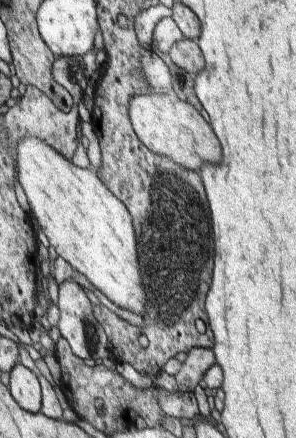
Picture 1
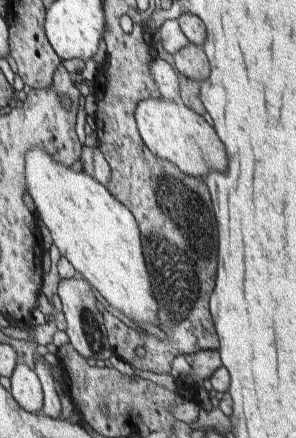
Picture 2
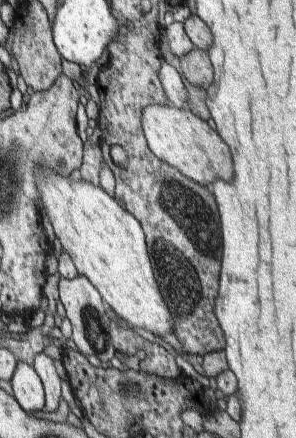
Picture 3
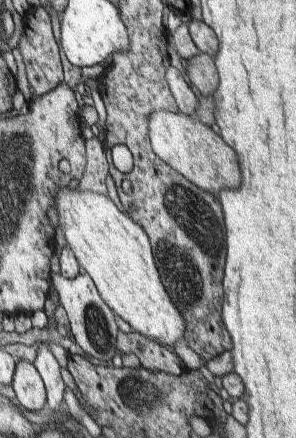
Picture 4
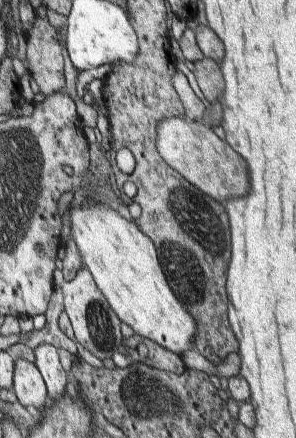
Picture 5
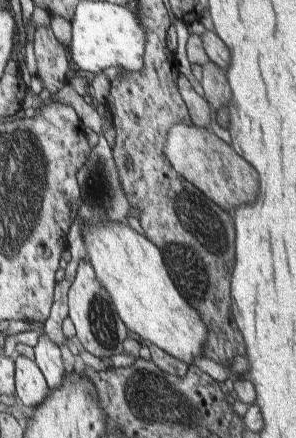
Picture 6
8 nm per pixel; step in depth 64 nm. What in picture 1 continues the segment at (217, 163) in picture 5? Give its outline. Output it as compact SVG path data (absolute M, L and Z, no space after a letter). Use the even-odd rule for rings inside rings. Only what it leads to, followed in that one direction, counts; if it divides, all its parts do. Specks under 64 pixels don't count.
M151 90L149 94L133 96L129 100L127 112L129 112L129 120L137 138L153 154L169 156L173 162L193 172L197 172L203 164L219 162L217 134L213 132L211 124L207 124L199 116L199 110L193 108L189 102L183 102L173 94L157 94Z

